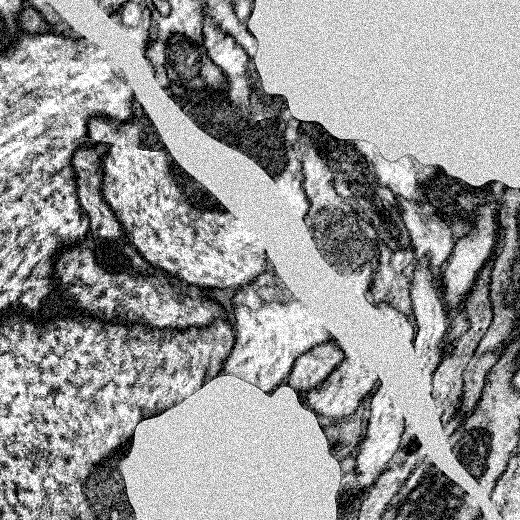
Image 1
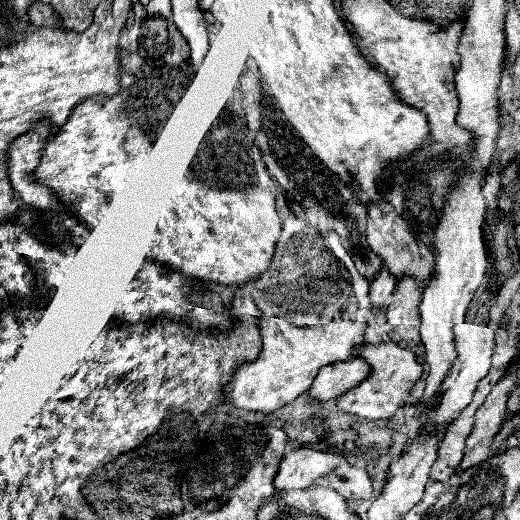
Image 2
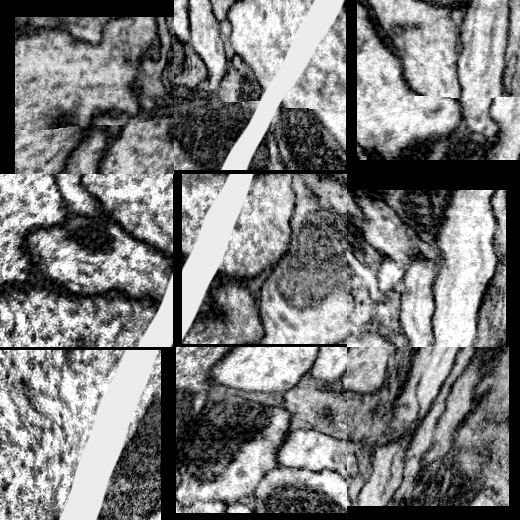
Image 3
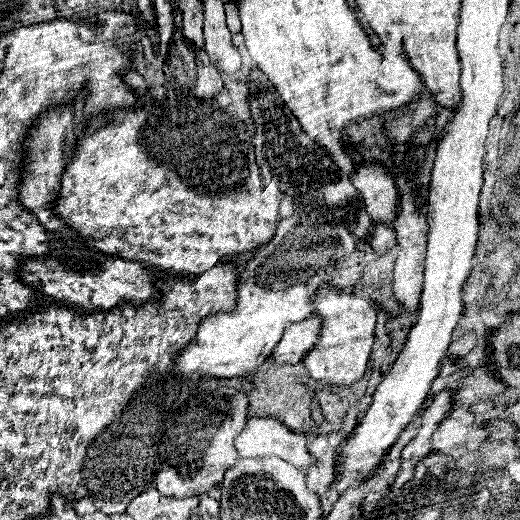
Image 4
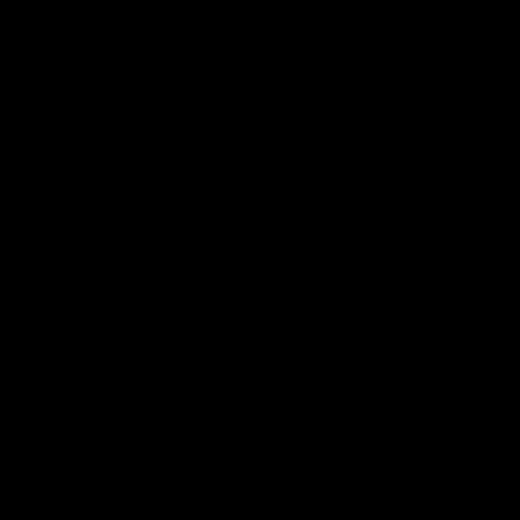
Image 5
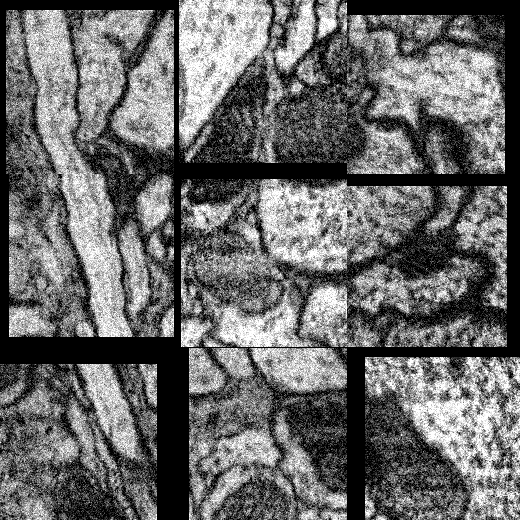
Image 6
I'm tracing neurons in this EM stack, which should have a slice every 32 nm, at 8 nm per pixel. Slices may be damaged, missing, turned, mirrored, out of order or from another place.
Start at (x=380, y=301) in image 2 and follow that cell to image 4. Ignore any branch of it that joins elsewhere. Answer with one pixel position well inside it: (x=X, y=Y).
(x=383, y=240)

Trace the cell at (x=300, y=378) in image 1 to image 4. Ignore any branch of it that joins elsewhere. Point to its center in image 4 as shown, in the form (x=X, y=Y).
(x=292, y=350)

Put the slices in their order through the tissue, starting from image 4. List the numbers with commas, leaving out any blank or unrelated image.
4, 6, 3, 2, 1

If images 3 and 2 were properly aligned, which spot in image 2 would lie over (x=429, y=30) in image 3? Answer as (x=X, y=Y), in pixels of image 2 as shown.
(x=419, y=47)

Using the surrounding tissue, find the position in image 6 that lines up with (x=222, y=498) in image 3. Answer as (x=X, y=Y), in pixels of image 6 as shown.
(x=320, y=505)

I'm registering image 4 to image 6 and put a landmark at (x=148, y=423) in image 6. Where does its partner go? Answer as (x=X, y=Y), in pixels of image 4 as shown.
(x=357, y=404)

